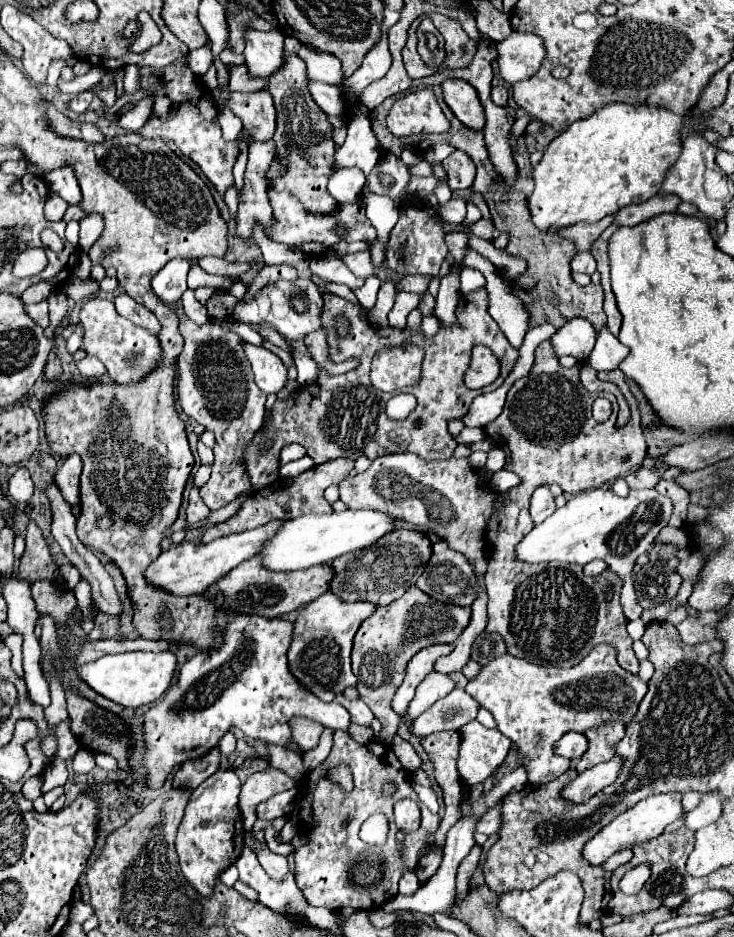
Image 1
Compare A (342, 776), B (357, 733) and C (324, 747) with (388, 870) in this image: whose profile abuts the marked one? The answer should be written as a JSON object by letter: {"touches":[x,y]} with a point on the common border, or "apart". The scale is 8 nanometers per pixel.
{"A":{"touches":[338,783]},"B":{"touches":[357,740]},"C":{"touches":[330,750]}}

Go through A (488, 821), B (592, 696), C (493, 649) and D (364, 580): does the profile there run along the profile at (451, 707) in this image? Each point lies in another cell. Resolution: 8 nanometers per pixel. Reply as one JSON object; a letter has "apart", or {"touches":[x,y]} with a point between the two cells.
{"A":"apart","B":{"touches":[473,697]},"C":"apart","D":"apart"}

